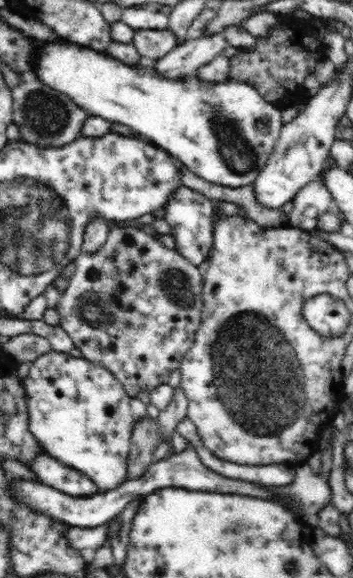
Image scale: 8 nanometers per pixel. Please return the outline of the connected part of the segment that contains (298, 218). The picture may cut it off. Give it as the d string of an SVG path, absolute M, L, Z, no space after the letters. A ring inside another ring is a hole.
M322 175L308 183L293 200L293 209L288 215L288 226L313 231L320 214L333 208L333 198L322 180Z

